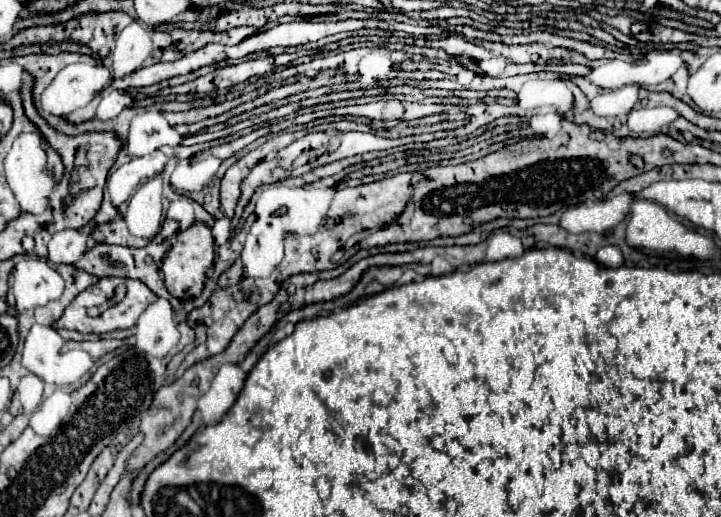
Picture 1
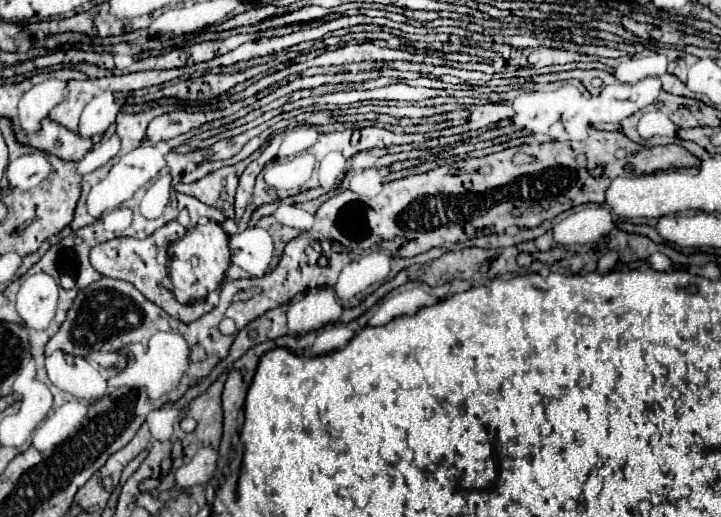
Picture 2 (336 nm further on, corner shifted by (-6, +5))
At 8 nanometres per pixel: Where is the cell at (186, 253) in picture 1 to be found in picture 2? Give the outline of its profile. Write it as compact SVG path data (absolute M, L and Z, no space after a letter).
M205 223L195 225L187 231L187 235L175 243L169 245L169 259L171 259L171 271L169 277L173 281L173 295L179 303L197 303L203 301L211 291L219 289L219 285L225 281L225 273L231 263L231 251L229 251L229 237L221 229L219 223Z

